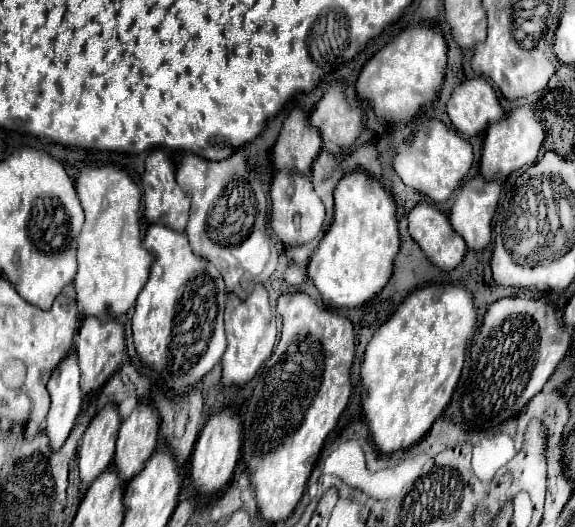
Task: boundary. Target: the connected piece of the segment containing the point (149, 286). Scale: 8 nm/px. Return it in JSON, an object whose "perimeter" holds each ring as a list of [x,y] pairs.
{"perimeter":[[[150,225],[142,245],[154,255],[154,263],[132,317],[136,353],[142,365],[156,371],[168,389],[186,393],[220,363],[226,351],[224,303],[228,291],[214,265],[192,253],[186,233]]]}

